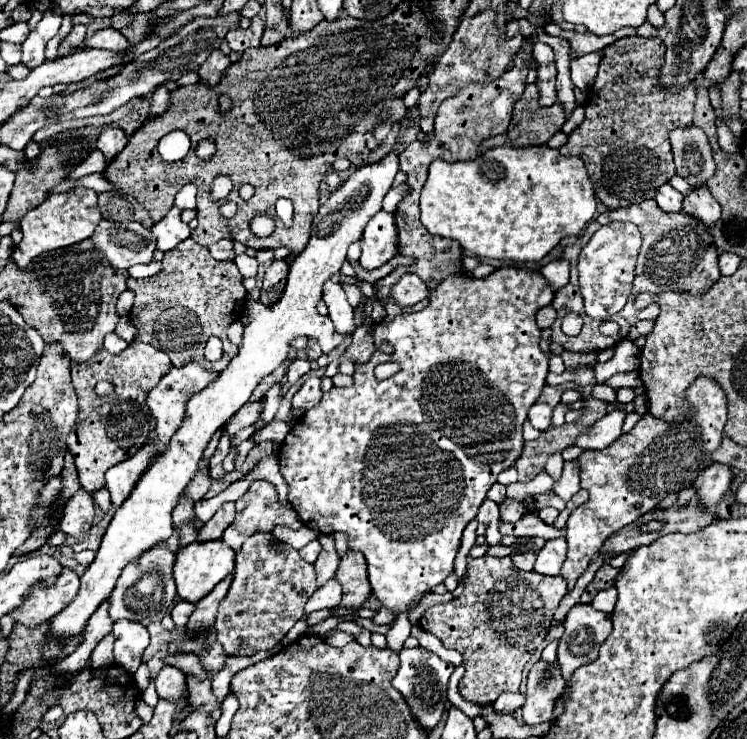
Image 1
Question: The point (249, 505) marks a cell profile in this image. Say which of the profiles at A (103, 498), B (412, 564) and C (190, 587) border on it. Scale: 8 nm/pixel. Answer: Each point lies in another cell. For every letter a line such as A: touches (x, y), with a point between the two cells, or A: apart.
A: apart
B: touches (296, 513)
C: touches (228, 545)

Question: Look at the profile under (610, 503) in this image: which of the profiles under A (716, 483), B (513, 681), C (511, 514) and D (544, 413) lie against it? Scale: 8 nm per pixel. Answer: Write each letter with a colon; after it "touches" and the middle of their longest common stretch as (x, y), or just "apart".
A: touches (703, 471)
B: touches (565, 581)
C: apart
D: apart

